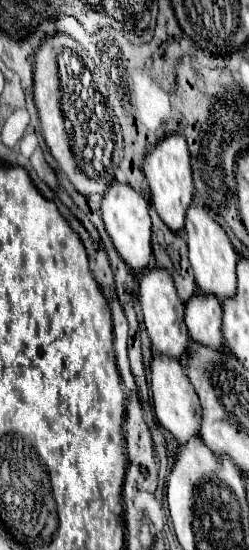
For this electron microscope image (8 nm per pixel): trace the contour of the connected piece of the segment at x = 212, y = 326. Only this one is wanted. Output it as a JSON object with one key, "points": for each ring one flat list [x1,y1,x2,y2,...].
{"points":[[196,289,196,295,192,295,192,299,188,299,186,303,186,327,194,341,214,349,222,347,222,305,216,295,200,293,200,289]]}

